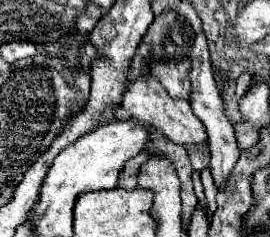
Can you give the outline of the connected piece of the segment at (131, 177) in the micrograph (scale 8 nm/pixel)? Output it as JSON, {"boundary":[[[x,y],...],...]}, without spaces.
{"boundary":[[[142,151],[138,153],[136,157],[132,157],[126,165],[124,165],[124,171],[120,175],[120,183],[118,187],[124,187],[124,189],[136,189],[138,187],[138,169],[144,161],[152,159],[156,153],[150,153],[150,151]]]}

